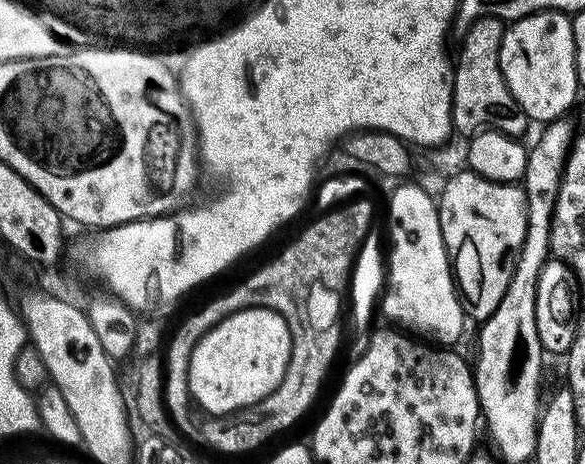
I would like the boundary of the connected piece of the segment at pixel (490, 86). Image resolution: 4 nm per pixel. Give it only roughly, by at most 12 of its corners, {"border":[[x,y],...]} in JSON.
{"border":[[478,17],[453,65],[456,134],[522,138],[501,71],[505,22]]}

